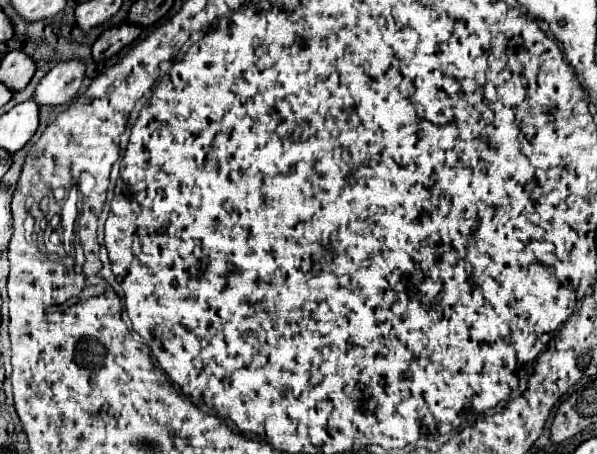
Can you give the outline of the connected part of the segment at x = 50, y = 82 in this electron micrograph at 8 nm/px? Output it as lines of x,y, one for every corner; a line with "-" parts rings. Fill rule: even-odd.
71,59
55,65
39,83
33,101
39,105
61,105
75,97
85,77
85,61

